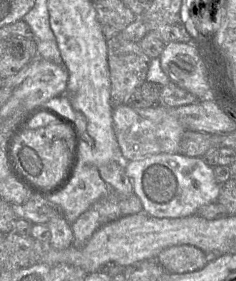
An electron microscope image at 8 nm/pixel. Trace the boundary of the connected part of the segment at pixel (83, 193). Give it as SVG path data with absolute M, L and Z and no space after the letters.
M78 164L68 186L48 199L58 205L69 224L73 224L95 203L110 196L111 190L101 178L98 168Z

